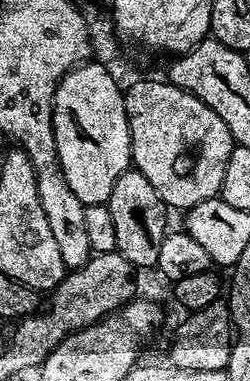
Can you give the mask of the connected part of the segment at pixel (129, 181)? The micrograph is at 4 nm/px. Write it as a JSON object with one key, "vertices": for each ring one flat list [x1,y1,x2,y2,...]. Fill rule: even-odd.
{"vertices":[[128,169,125,173,121,173,117,185,113,187,109,208,115,225,116,248,119,253,136,268,154,268,159,261,161,241,167,232,165,221,169,208,149,181,149,177,138,169]]}

